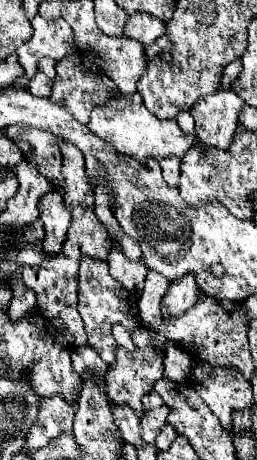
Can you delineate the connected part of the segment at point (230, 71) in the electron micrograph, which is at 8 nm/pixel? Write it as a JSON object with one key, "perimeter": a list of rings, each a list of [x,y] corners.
{"perimeter":[[[231,61],[229,65],[225,65],[225,69],[221,71],[221,79],[219,79],[219,91],[221,89],[229,89],[231,81],[237,79],[237,71],[241,69],[241,61]]]}

